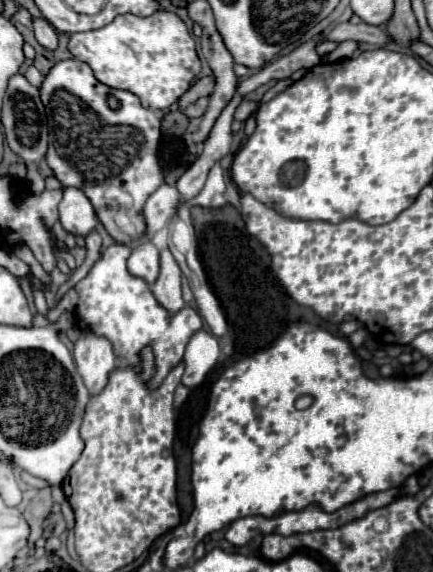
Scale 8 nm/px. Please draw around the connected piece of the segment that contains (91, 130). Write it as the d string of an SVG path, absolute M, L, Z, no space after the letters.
M75 58L57 62L41 84L41 102L47 114L49 128L49 150L47 164L63 186L79 186L91 200L97 218L103 222L107 232L115 242L135 244L143 240L143 216L141 210L151 192L155 192L163 174L157 162L157 146L161 138L161 116L155 110L141 106L135 94L125 90L115 90L101 84L93 70Z

